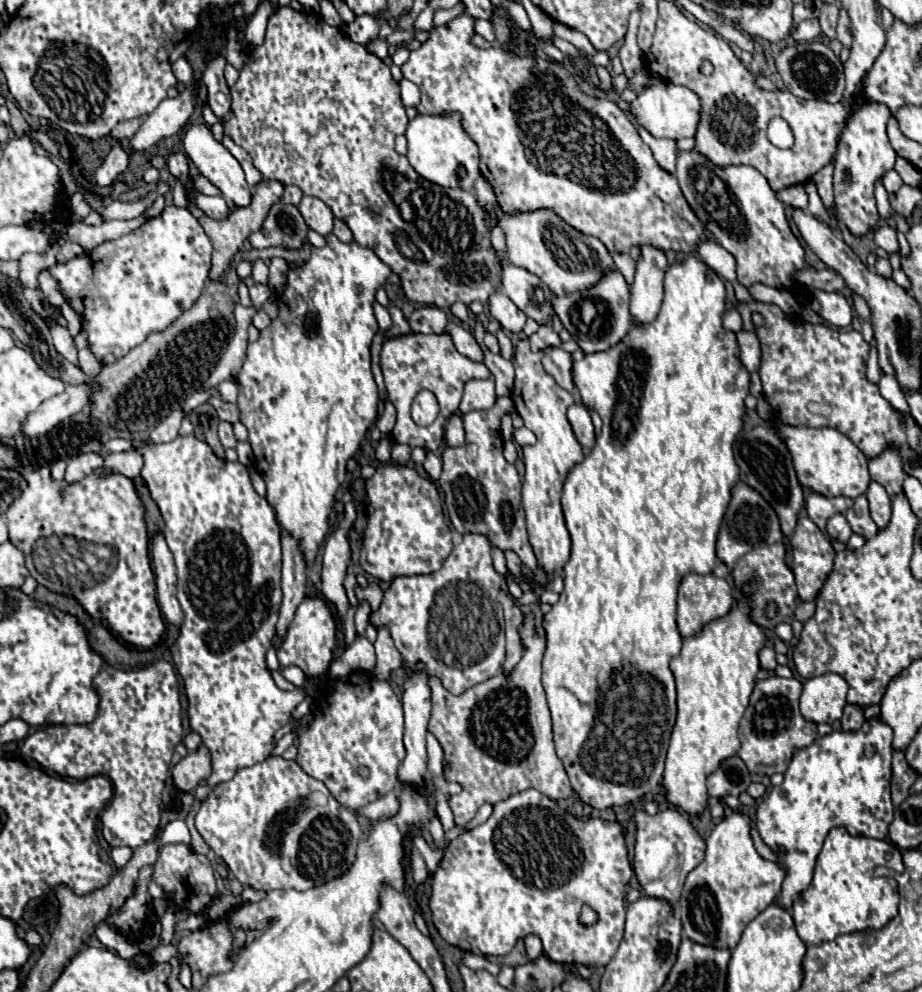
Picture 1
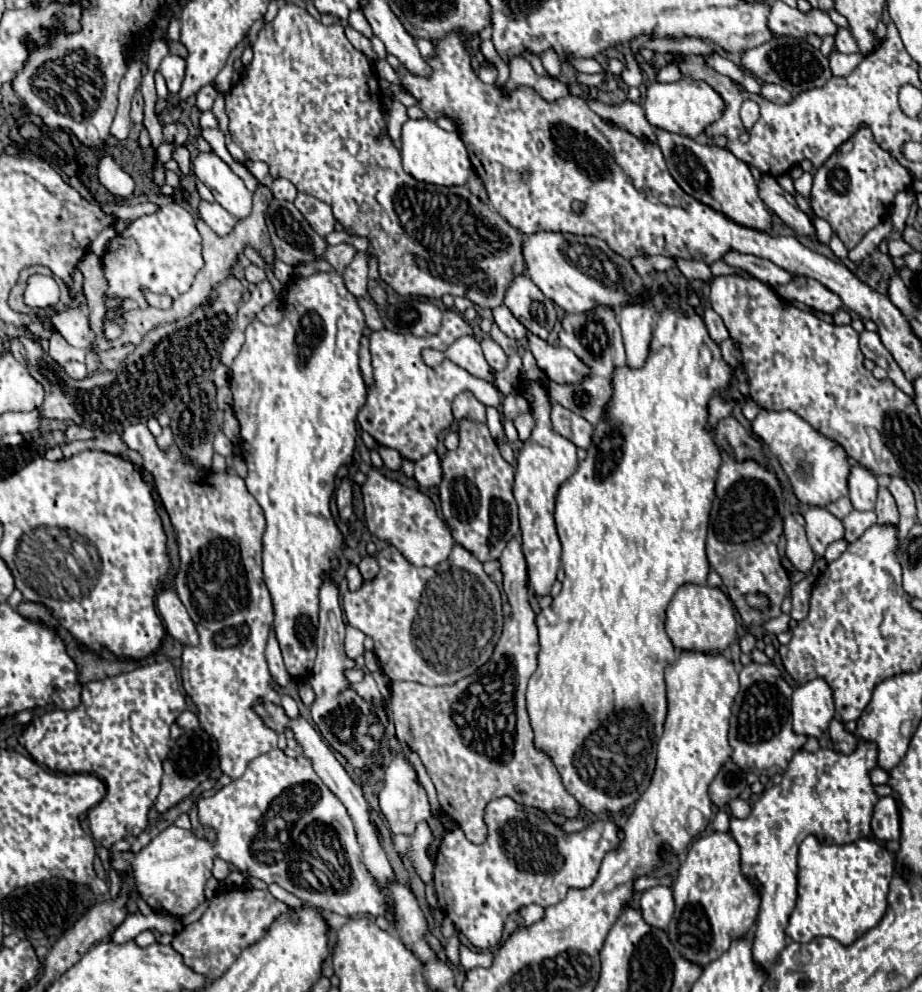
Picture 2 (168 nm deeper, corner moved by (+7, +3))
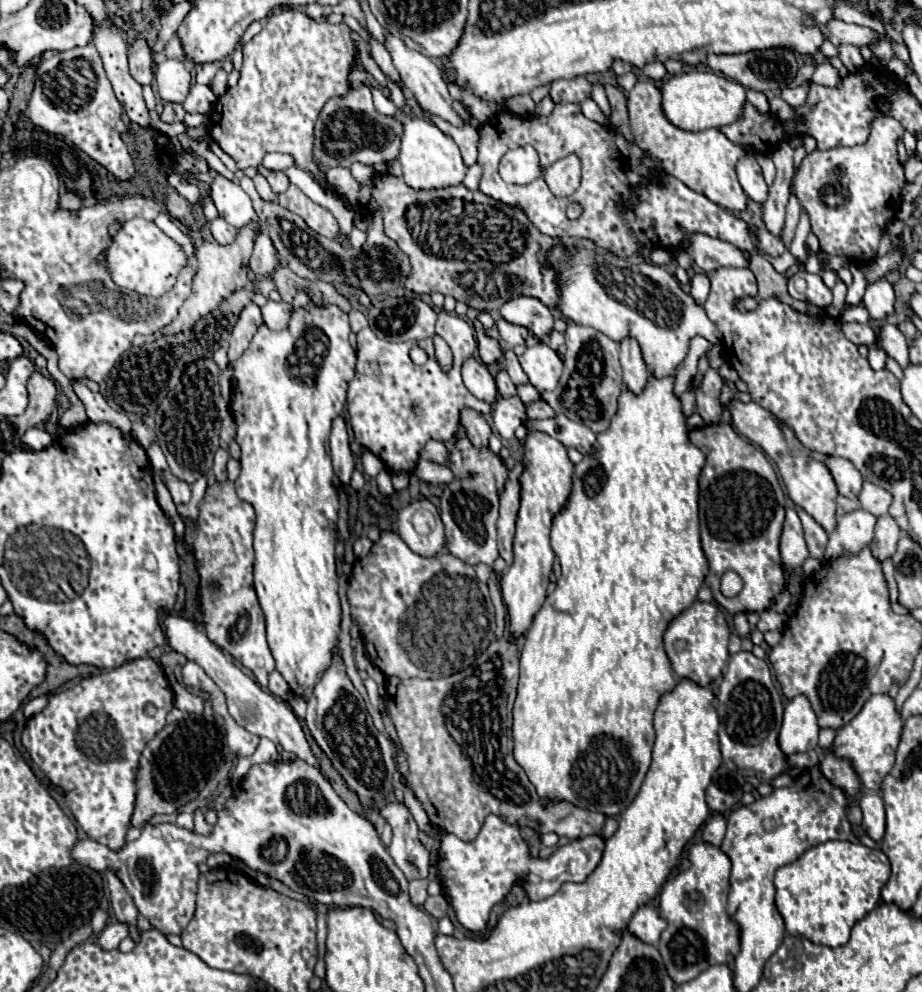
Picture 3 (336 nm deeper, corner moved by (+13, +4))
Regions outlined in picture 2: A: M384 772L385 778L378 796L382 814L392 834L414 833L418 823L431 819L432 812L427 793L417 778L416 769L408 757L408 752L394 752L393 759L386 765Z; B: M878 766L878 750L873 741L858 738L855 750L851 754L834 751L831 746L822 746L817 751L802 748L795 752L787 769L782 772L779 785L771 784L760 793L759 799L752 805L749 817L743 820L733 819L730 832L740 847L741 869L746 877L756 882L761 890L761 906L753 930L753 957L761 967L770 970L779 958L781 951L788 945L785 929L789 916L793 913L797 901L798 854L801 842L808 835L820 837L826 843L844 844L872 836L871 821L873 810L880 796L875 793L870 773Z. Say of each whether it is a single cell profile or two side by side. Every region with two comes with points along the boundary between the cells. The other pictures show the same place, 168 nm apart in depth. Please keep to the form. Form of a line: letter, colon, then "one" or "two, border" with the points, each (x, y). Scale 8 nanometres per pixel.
A: one
B: one

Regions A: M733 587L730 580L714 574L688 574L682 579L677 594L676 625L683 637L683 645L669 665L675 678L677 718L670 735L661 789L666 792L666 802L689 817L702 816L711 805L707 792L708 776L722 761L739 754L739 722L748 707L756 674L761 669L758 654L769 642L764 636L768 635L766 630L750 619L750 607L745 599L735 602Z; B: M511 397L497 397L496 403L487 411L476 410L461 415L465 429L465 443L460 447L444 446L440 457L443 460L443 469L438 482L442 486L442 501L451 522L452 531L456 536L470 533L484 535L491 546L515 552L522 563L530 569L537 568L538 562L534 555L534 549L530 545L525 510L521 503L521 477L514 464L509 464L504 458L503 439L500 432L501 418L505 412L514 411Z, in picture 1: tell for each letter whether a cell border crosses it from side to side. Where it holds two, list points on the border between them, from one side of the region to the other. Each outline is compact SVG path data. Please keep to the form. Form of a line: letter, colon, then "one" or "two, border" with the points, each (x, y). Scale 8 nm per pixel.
A: two, border (735, 602), (722, 617), (712, 619), (697, 633), (683, 638)
B: one

